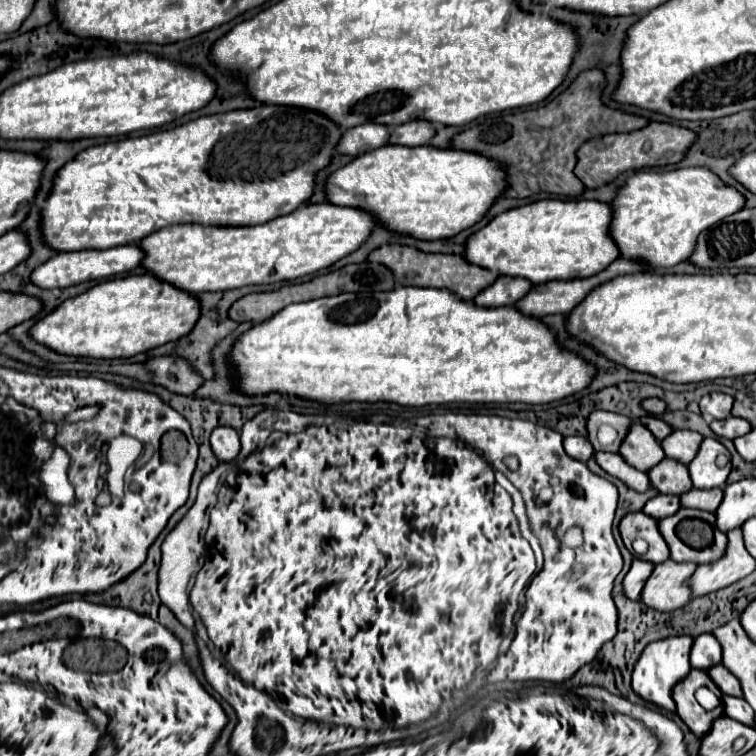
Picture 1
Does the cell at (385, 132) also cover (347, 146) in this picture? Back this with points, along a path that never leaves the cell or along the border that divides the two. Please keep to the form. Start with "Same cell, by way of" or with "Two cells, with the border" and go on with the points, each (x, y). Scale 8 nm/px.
Same cell, by way of (366, 141)

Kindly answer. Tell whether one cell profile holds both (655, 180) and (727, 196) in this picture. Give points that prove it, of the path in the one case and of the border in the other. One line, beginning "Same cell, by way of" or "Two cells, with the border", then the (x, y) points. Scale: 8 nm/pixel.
Same cell, by way of (658, 179)

